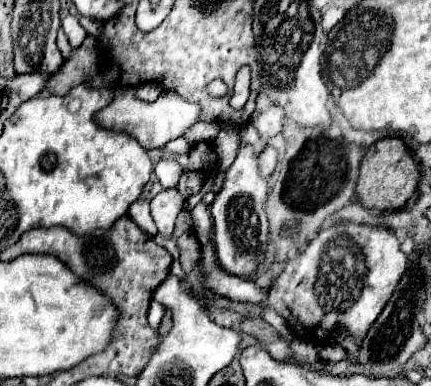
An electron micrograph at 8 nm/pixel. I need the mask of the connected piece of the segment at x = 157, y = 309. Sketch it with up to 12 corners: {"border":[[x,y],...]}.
{"border":[[150,300],[148,322],[158,328],[164,306]]}

